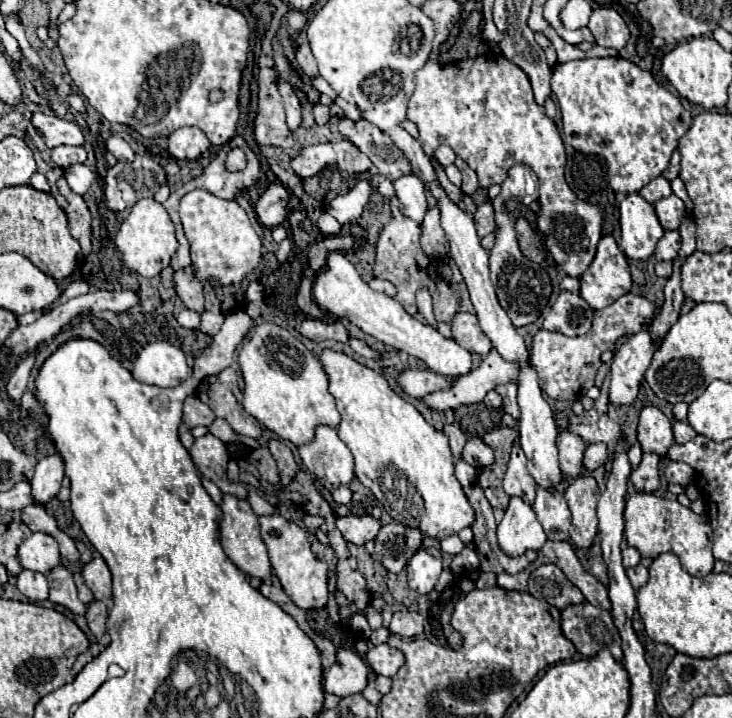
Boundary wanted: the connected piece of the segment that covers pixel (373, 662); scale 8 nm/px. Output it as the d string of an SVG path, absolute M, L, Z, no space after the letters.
M382 643L382 645L374 645L374 647L366 653L366 661L368 661L368 665L372 667L374 673L392 677L392 675L396 675L396 671L402 667L404 655L402 655L398 649L392 649L390 645Z

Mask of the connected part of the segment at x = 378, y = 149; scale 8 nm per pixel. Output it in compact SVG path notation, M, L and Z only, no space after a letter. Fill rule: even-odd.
M342 117L338 121L338 131L344 139L352 141L370 161L378 167L378 173L386 179L394 181L402 175L410 175L410 161L402 155L402 151L384 135L378 127L372 127L368 121L352 121Z

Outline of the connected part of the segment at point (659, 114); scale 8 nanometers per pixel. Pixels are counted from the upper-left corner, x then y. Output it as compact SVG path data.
M622 57L604 59L578 59L560 63L552 75L552 93L558 99L564 119L564 141L580 153L602 155L608 165L608 183L614 191L634 193L662 175L668 167L672 151L678 147L678 139L690 129L692 115L686 111L678 97L660 87L648 71L642 71L634 63Z

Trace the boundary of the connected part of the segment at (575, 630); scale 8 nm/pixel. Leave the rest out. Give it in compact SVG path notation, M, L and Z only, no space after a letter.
M588 601L580 605L568 605L562 611L562 631L582 655L592 657L608 647L612 657L622 661L622 641L612 615L606 609L594 607Z

